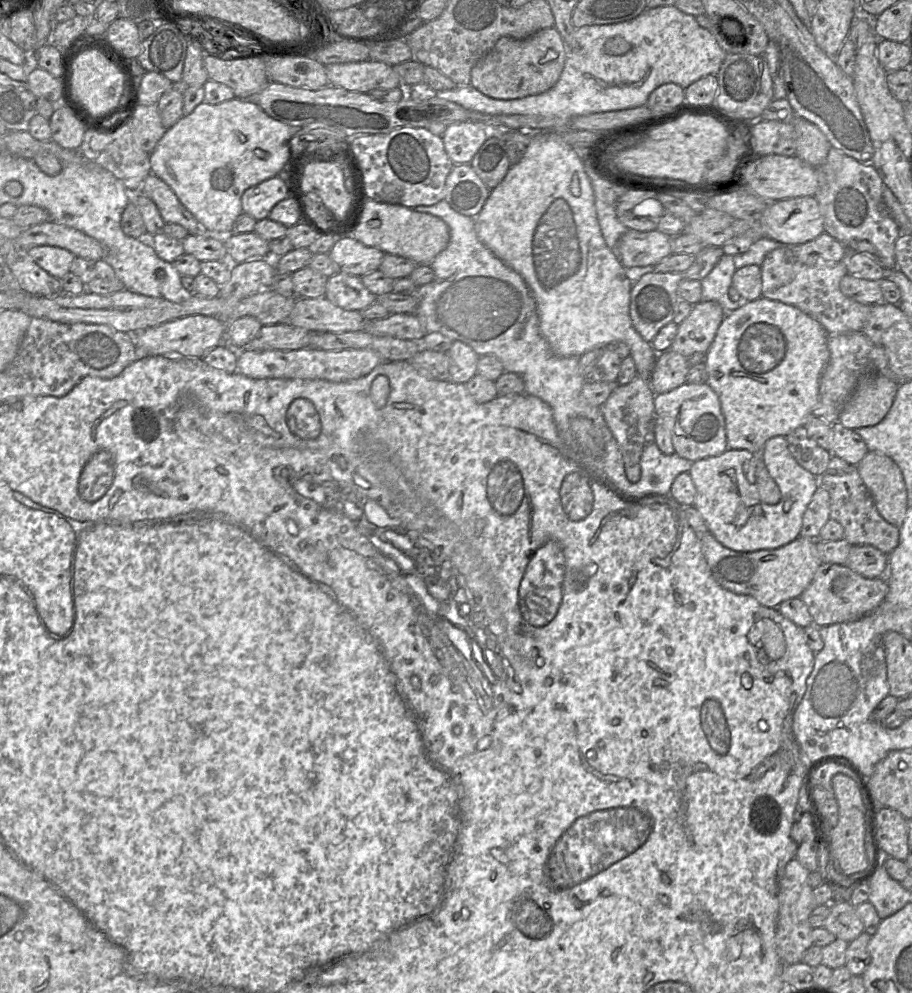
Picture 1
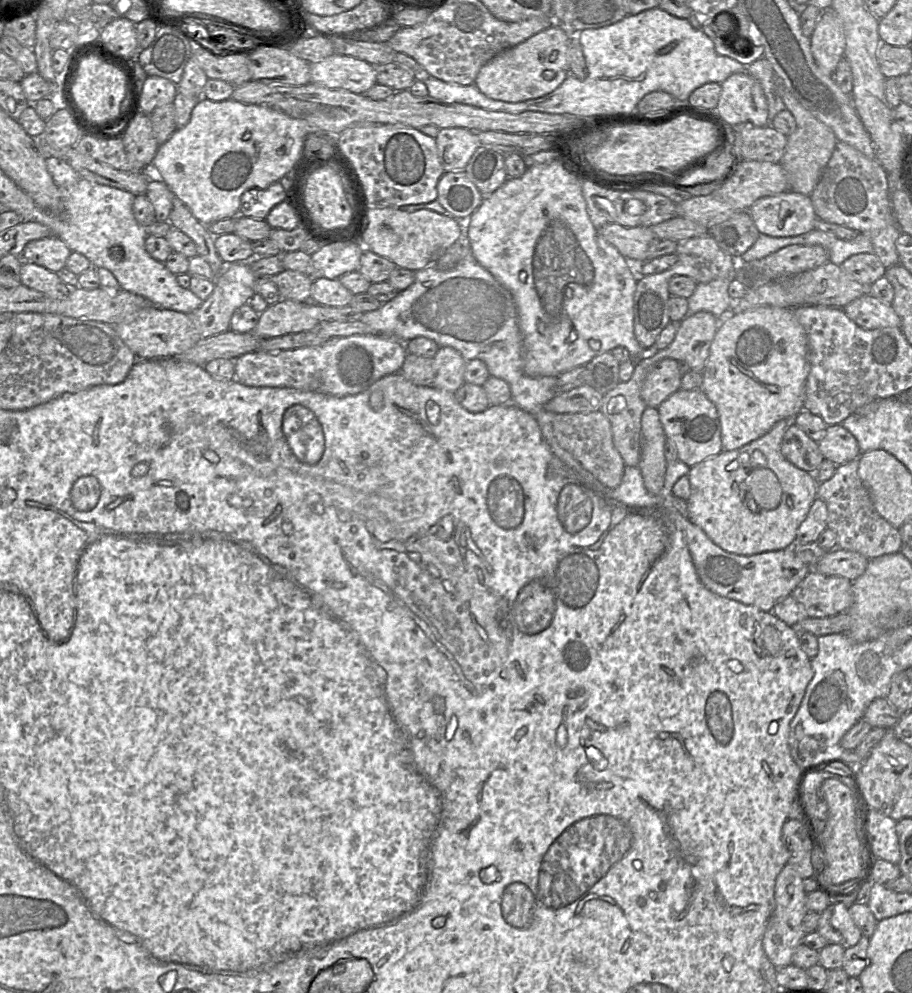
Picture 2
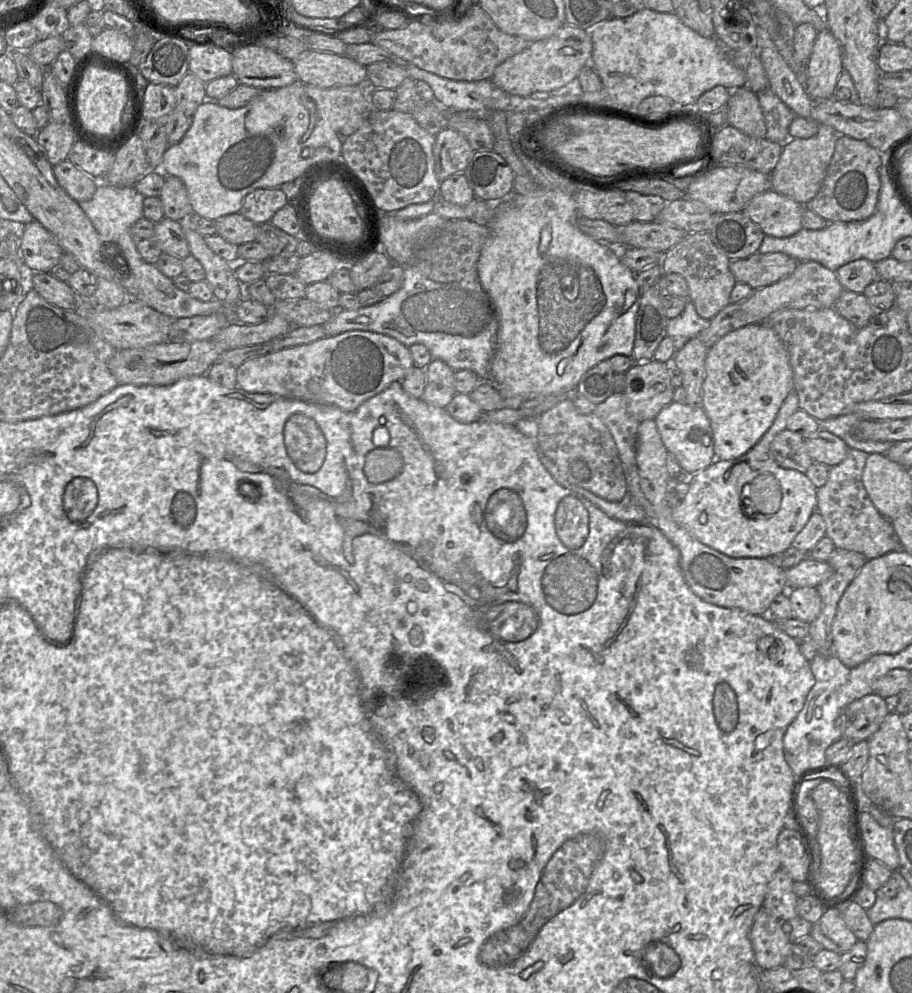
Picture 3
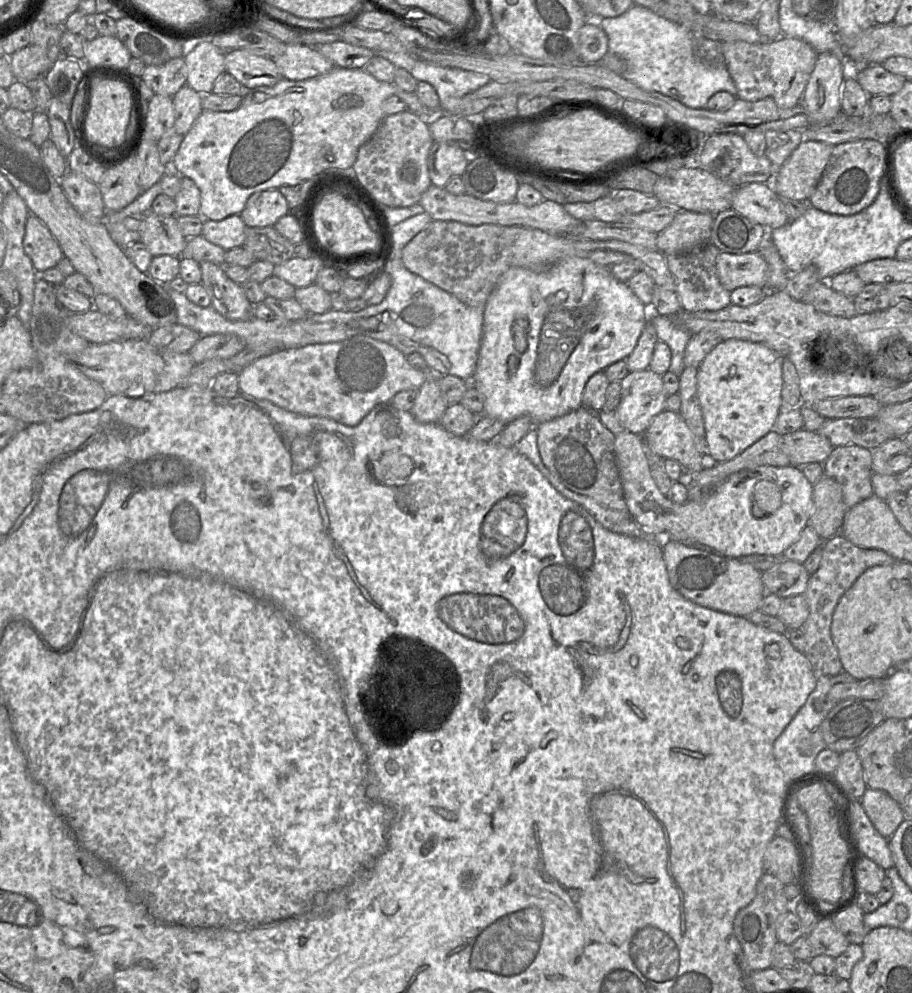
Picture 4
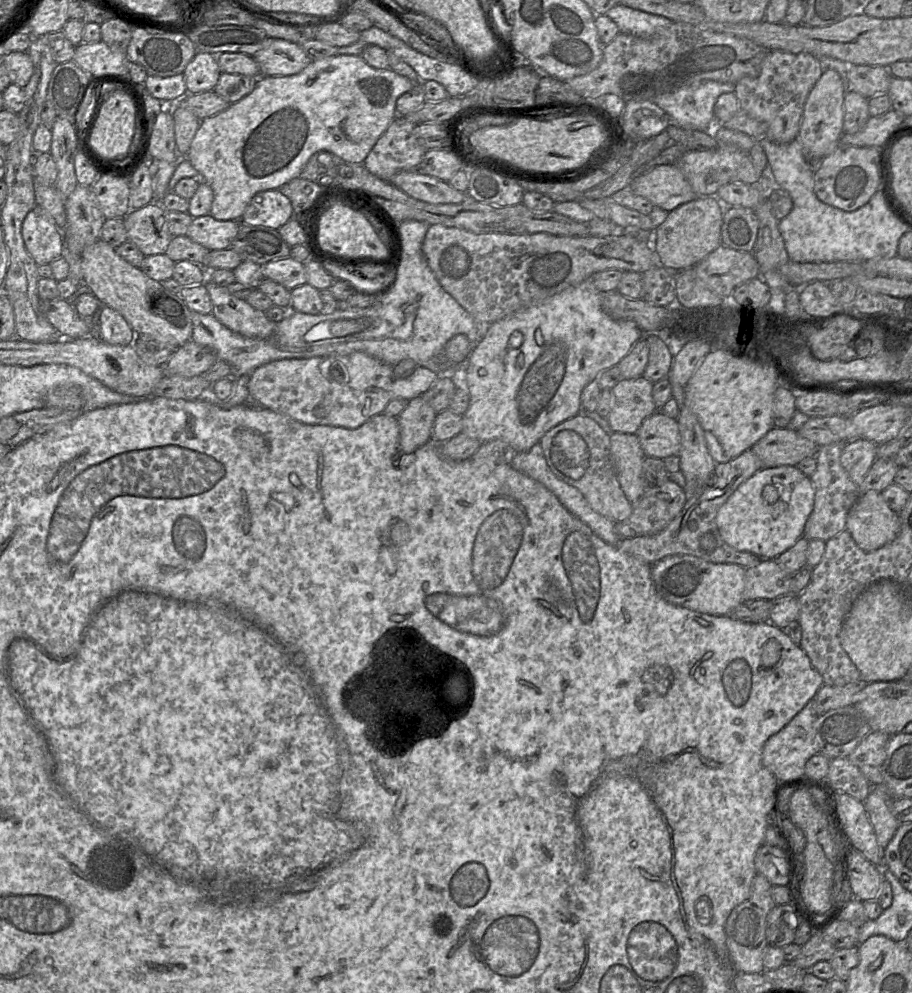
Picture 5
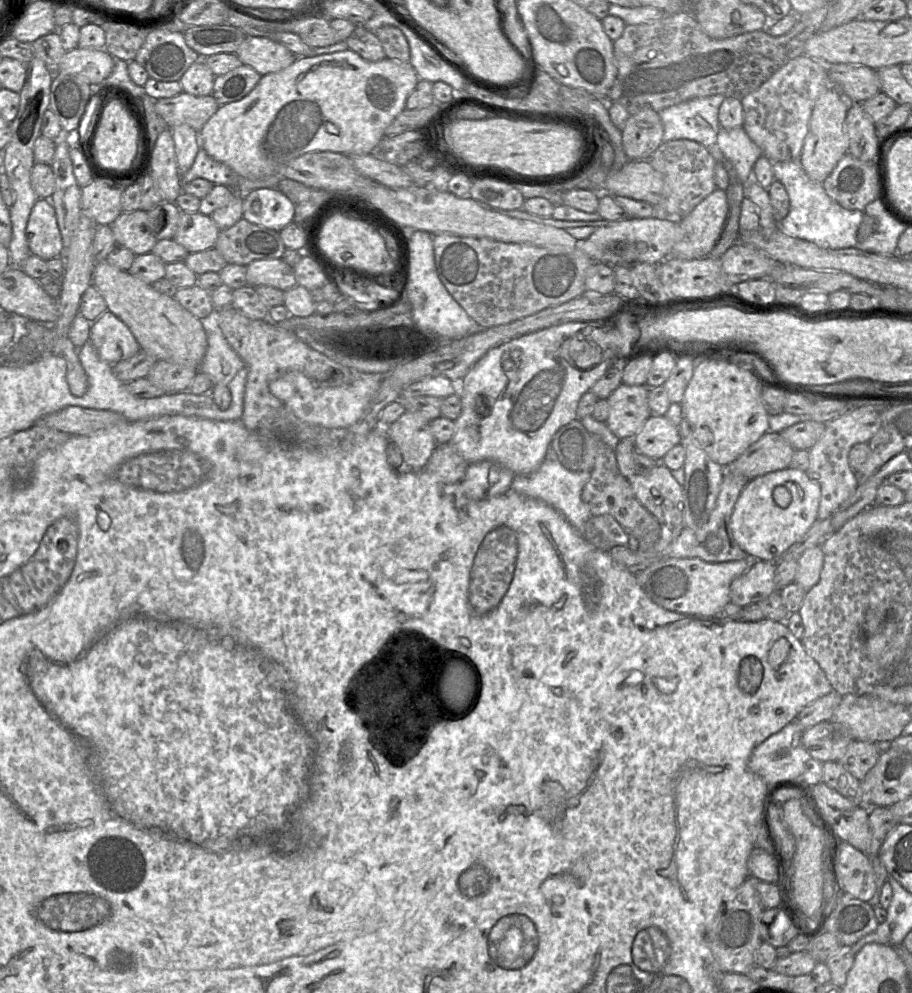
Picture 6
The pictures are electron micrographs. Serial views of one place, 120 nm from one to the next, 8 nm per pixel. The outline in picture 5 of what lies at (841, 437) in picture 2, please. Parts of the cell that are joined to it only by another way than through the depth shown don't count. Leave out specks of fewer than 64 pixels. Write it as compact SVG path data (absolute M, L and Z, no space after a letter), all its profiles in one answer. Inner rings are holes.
M772 427L751 450L761 460L763 468L773 468L783 465L796 466L806 457L815 457L819 448L796 430Z

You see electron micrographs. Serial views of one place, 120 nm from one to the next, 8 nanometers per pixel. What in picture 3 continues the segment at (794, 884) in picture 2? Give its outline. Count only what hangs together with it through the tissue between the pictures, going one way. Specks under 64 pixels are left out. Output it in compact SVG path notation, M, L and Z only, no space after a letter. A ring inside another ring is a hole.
M779 869L768 883L763 903L754 917L749 938L758 965L763 970L771 970L782 966L787 956L790 943L788 923L797 916L796 903L798 897L793 892L793 879L784 869Z

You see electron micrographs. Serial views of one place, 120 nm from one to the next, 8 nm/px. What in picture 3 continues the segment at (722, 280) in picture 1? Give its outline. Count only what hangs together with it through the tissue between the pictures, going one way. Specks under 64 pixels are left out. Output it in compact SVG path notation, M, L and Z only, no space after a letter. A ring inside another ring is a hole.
M687 300L683 312L667 321L667 336L673 340L675 353L690 339L698 337L699 333L706 329L709 324L710 320L701 318L694 304Z

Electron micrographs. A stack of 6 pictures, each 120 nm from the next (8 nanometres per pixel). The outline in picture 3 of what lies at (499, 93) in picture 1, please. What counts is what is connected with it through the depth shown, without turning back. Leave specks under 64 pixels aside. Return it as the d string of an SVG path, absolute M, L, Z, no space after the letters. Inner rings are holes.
M565 23L552 36L533 42L528 48L502 62L496 67L491 80L497 87L513 95L530 96L535 92L551 92L567 85L585 65L590 65L591 54L592 40L586 30Z

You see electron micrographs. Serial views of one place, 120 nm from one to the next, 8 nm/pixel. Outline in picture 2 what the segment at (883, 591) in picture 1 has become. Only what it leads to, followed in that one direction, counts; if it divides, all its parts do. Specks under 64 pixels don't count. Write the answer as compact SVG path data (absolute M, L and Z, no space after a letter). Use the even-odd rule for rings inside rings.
M811 570L791 595L806 616L826 618L847 612L853 604L852 583L841 576L824 575Z

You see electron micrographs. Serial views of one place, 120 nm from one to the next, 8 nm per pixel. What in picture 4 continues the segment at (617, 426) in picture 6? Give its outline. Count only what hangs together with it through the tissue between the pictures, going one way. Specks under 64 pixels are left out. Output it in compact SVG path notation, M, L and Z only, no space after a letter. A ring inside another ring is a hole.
M648 368L631 371L620 381L622 394L616 413L626 430L643 435L653 418L665 410L662 376Z

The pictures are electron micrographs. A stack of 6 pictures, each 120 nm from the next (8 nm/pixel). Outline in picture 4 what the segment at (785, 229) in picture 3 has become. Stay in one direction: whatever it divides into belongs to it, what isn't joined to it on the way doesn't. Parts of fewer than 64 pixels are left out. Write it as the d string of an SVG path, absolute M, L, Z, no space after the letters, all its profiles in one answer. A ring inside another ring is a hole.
M749 183L736 188L731 208L766 229L777 229L789 222L772 184Z

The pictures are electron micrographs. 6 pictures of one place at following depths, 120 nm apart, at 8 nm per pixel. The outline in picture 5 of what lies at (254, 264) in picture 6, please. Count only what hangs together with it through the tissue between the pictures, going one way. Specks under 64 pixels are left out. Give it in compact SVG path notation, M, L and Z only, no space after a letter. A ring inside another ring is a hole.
M290 256L267 262L261 266L264 279L273 280L289 290L307 283L304 263Z

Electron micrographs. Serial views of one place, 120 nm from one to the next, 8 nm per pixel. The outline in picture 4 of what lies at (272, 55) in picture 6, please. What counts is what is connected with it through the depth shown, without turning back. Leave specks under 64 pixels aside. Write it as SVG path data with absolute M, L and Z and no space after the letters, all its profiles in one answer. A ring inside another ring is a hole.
M288 44L282 55L271 58L282 78L300 81L330 72L334 65L316 47Z

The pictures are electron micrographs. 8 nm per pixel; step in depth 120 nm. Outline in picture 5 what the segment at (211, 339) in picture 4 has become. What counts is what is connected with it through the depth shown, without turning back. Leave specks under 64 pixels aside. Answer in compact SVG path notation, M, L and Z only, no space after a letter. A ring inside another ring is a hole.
M190 340L174 350L163 368L166 375L193 377L206 372L217 361L212 349Z

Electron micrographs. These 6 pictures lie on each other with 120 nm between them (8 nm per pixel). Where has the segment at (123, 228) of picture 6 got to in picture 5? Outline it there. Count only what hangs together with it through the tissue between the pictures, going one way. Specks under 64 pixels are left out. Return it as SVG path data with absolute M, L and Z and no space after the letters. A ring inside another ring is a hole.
M151 202L123 217L127 241L134 243L145 256L164 254L172 239L164 210L159 202Z

